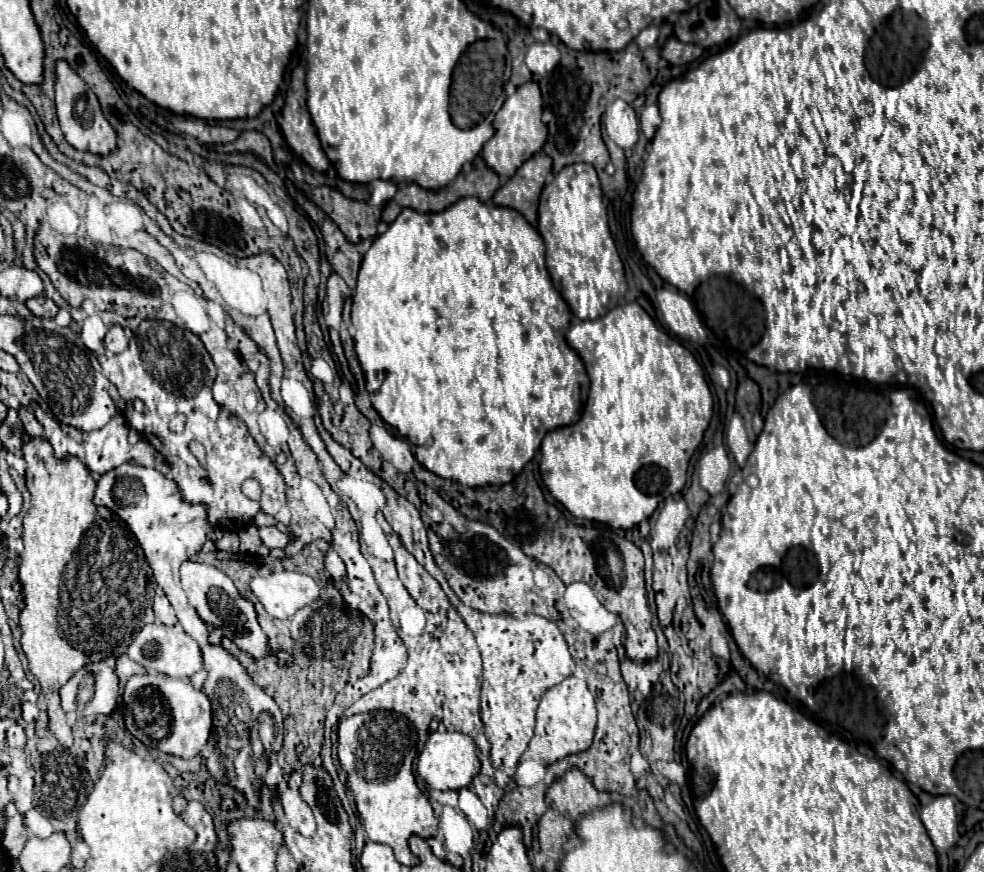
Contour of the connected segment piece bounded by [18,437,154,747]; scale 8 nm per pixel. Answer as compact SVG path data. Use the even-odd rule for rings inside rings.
M42 437L24 443L24 459L28 465L26 487L32 501L24 515L24 553L20 555L18 565L24 599L24 609L20 611L20 645L28 659L28 667L40 681L46 697L48 729L62 747L70 747L72 731L66 723L66 713L60 707L58 689L84 665L104 661L108 657L118 659L126 653L132 643L132 635L140 629L140 617L144 617L144 623L152 617L152 569L132 531L126 531L128 525L110 509L96 507L92 503L96 481L80 459L68 457L58 461L52 445Z

